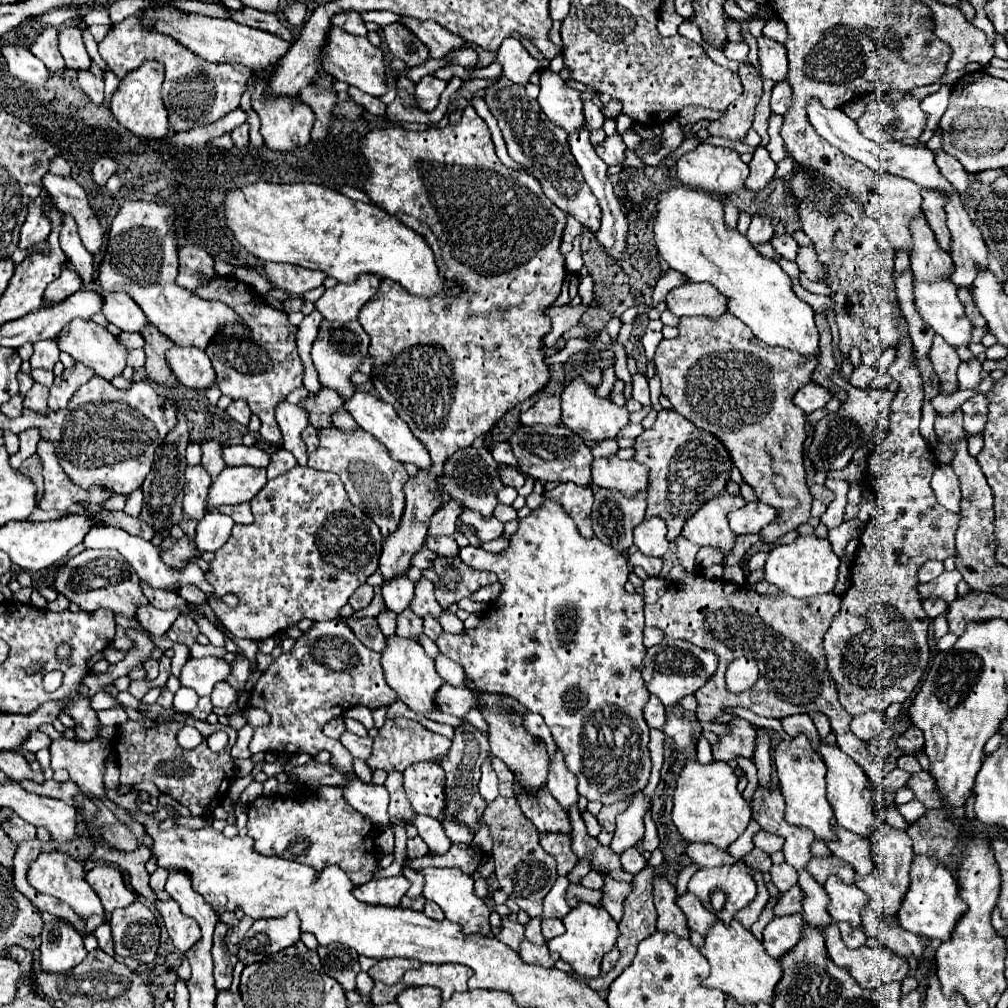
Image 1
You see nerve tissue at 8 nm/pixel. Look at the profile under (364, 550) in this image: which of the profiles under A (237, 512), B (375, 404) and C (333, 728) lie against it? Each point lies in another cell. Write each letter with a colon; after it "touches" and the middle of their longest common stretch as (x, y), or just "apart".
A: touches (252, 516)
B: apart
C: apart

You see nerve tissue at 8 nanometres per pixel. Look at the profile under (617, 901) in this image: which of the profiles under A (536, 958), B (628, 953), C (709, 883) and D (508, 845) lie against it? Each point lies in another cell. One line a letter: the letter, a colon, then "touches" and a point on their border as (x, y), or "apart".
A: apart
B: touches (624, 902)
C: apart
D: apart

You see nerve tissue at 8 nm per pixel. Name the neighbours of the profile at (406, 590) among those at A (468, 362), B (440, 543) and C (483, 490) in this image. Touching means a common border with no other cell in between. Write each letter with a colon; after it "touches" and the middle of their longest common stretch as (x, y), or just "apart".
A: touches (395, 577)
B: apart
C: apart

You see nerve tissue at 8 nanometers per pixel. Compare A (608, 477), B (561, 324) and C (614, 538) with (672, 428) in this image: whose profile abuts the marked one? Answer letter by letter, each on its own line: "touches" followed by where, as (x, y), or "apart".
A: touches (648, 473)
B: apart
C: touches (646, 506)

